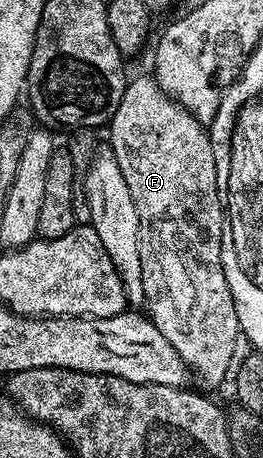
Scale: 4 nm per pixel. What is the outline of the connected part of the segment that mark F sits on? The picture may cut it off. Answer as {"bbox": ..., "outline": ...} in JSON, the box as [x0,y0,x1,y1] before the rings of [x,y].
{"bbox":[108,76,240,385],"outline":[[[153,76],[138,77],[129,82],[120,99],[120,107],[116,115],[110,120],[108,132],[110,132],[110,141],[108,147],[116,155],[116,161],[120,163],[120,171],[124,175],[124,183],[128,183],[128,192],[132,195],[132,203],[136,203],[136,211],[140,215],[140,243],[138,244],[138,254],[140,255],[140,271],[142,272],[142,282],[144,283],[144,302],[145,312],[154,322],[154,325],[160,329],[160,335],[176,347],[176,351],[184,359],[186,368],[193,371],[196,377],[199,377],[206,385],[218,385],[226,377],[226,372],[231,372],[235,364],[236,356],[234,352],[238,349],[240,342],[240,330],[238,327],[238,311],[236,299],[228,287],[228,279],[224,275],[224,263],[222,255],[224,252],[224,225],[222,229],[222,197],[218,194],[218,157],[214,154],[214,145],[210,142],[210,137],[206,134],[207,126],[203,122],[197,121],[191,113],[169,97]]]}

